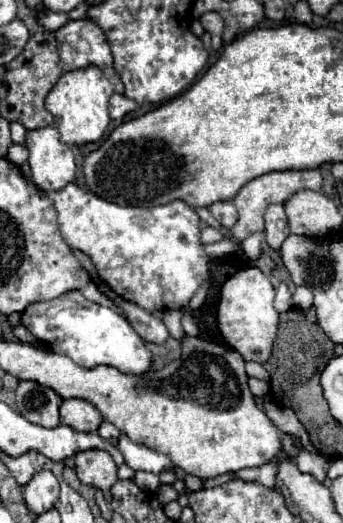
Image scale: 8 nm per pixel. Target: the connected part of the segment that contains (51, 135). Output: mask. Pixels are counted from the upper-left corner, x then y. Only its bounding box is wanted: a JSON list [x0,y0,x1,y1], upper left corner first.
[26,125,76,191]

